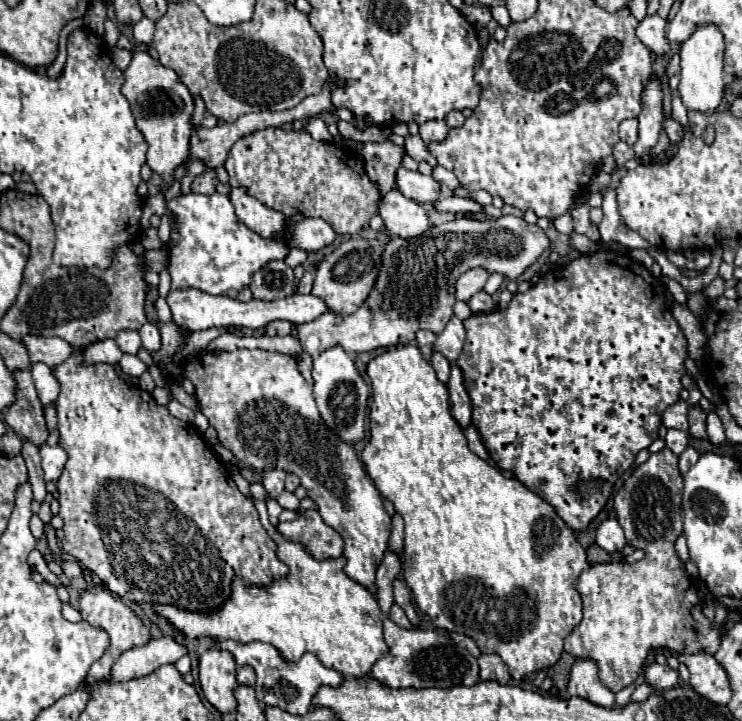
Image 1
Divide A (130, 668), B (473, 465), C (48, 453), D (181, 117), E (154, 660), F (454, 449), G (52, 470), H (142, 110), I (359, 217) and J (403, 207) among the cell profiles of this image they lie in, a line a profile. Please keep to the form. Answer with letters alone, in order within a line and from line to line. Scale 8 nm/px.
A E
B F
C G
D H
I
J

